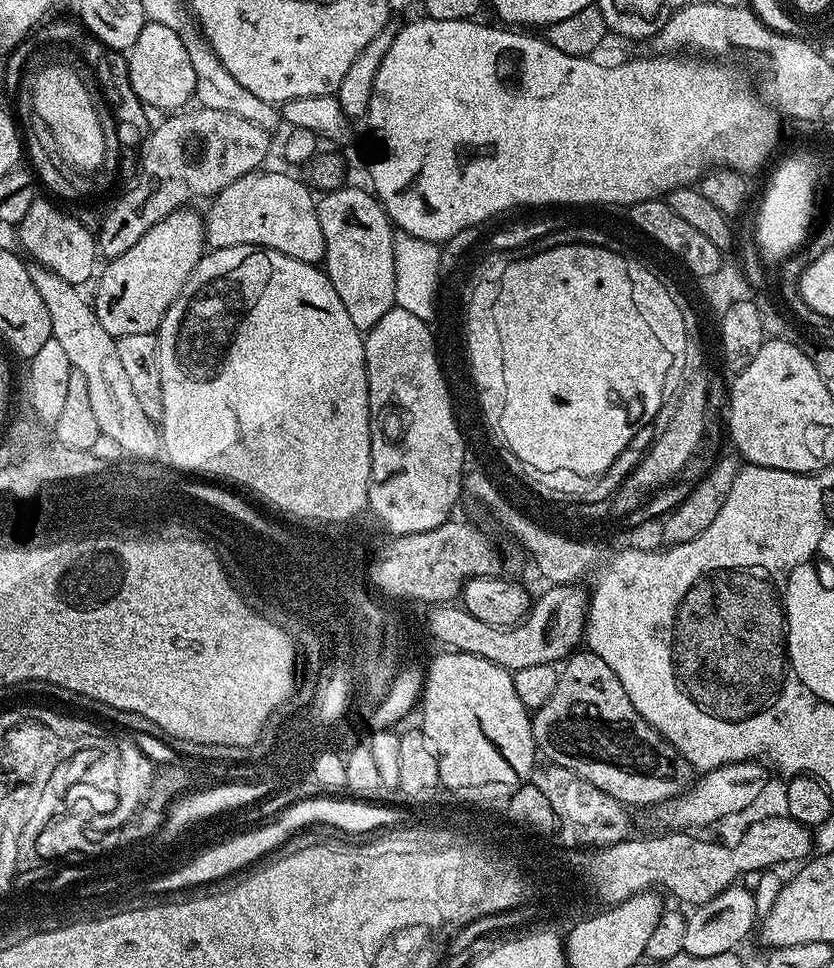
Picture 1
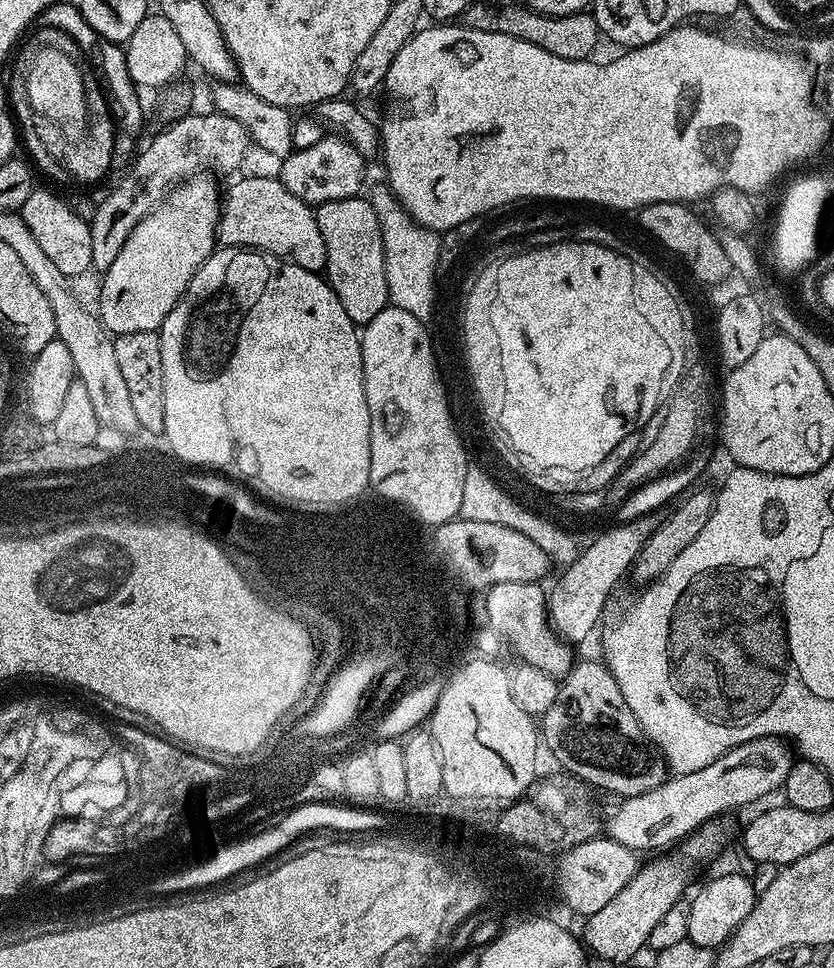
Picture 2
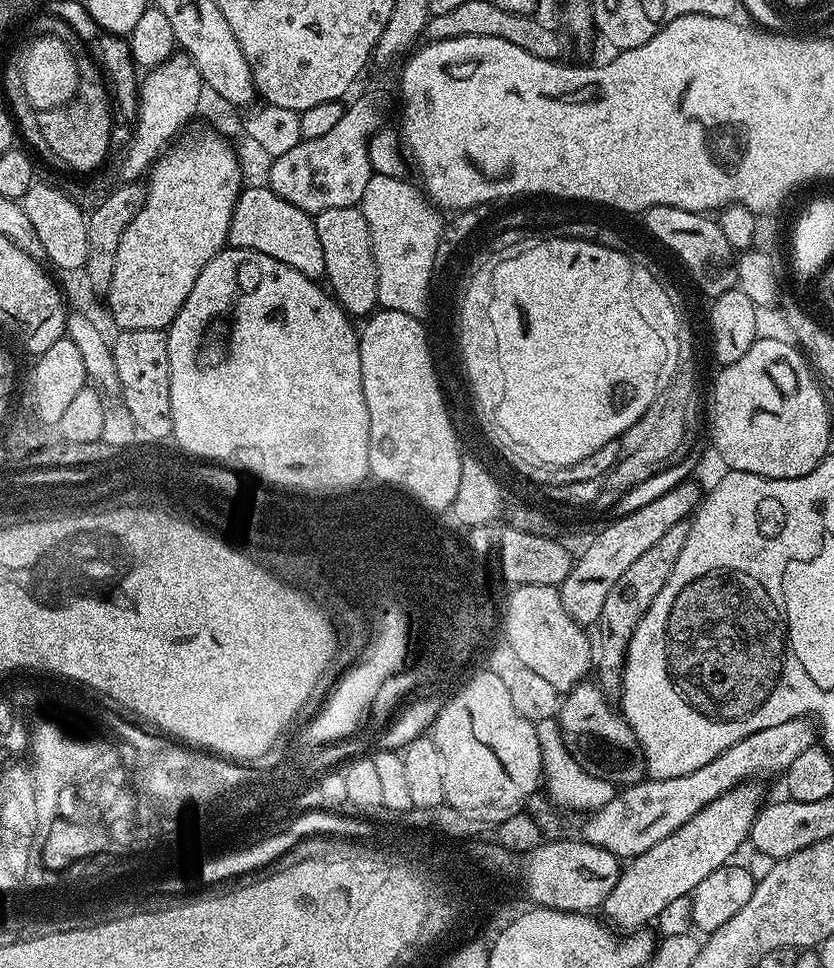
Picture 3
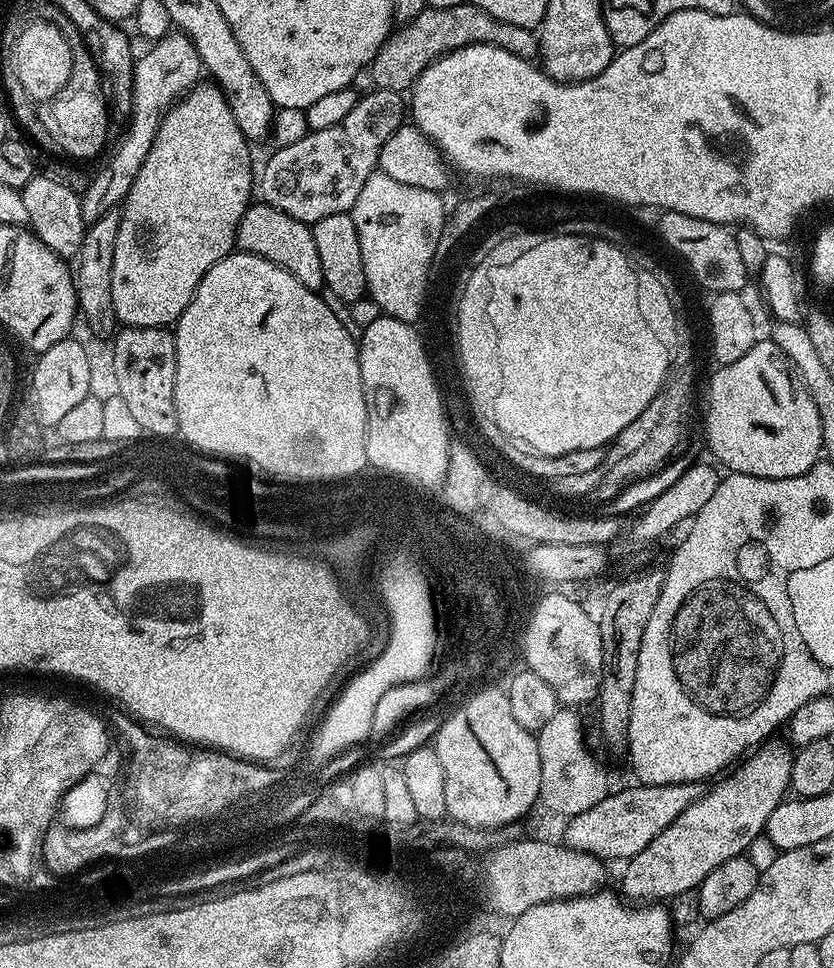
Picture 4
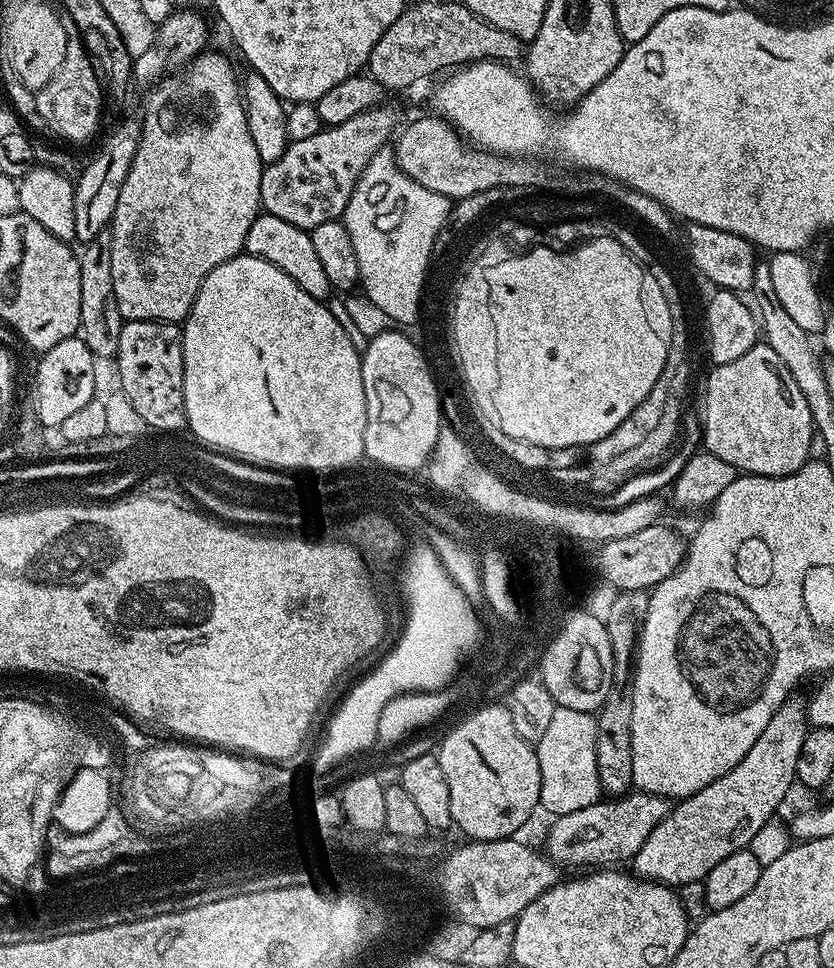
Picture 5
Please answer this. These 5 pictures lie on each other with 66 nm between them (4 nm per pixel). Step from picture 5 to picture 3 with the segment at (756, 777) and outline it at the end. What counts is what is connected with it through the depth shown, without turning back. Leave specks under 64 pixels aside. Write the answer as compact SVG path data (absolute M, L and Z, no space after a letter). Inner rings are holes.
M749 782L734 786L734 790L722 794L722 798L716 798L710 806L694 814L686 826L678 826L674 834L650 846L650 850L631 857L621 867L618 882L602 905L603 915L621 933L627 934L647 929L651 920L652 923L659 921L662 910L666 910L670 902L691 896L702 878L729 863L735 857L732 855L743 844L749 843L754 818L766 803L762 785L760 782Z

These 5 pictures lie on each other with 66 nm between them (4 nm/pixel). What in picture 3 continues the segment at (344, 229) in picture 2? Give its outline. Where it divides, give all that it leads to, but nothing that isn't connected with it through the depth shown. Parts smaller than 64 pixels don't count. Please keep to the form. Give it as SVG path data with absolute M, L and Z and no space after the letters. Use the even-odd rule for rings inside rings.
M337 206L334 210L315 213L314 219L318 230L318 242L322 242L322 255L326 257L323 279L328 280L327 287L336 303L352 318L364 318L377 311L380 303L378 270L374 266L370 230L359 207Z

